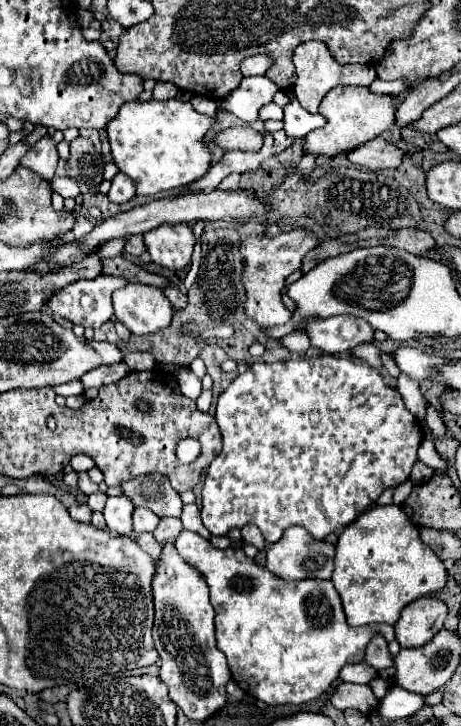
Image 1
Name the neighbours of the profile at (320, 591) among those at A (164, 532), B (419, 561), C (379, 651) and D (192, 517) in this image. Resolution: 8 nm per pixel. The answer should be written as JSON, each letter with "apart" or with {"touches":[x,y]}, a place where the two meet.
{"A":{"touches":[177,535]},"B":{"touches":[343,608]},"C":{"touches":[366,646]},"D":{"touches":[197,533]}}

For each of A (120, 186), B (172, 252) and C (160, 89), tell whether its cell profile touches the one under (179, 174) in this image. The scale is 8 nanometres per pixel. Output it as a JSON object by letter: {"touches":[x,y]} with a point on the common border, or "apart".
{"A":{"touches":[131,179]},"B":"apart","C":{"touches":[163,99]}}

